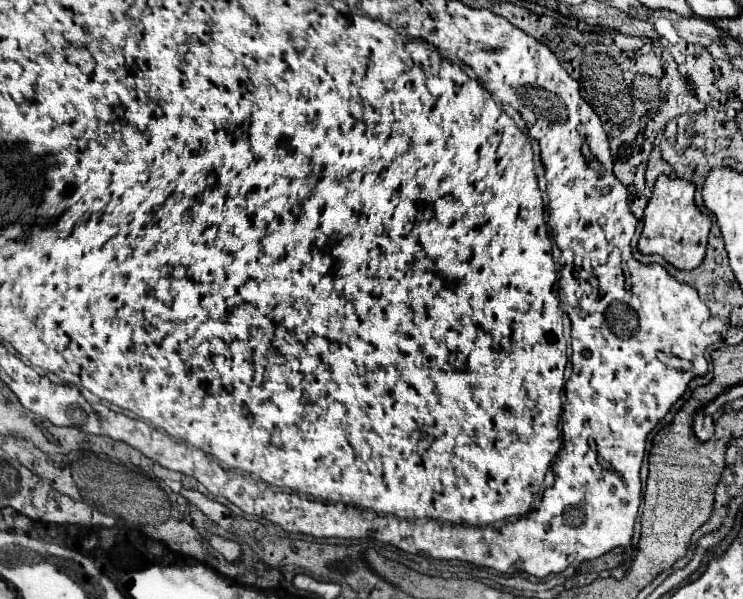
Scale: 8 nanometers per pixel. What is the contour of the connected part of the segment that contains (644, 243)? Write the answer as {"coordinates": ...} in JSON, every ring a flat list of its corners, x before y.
{"coordinates":[[667,176,657,178,653,186,653,198,649,200,643,214,643,230,639,236,641,254,657,254,665,262,683,270,697,268,703,262,711,220,697,210,693,202,693,194,695,194,695,186,691,186,691,182,683,182,681,178,667,178]]}

